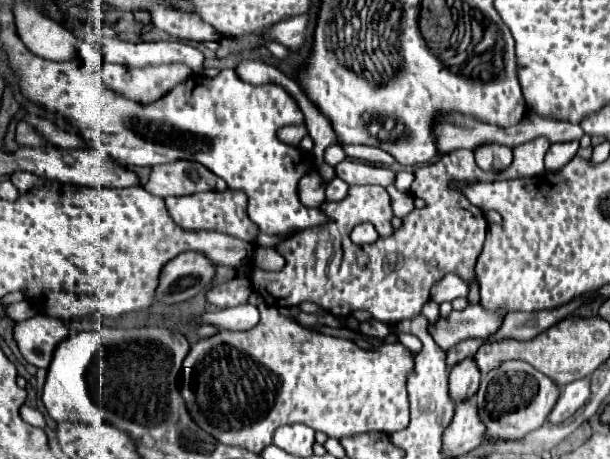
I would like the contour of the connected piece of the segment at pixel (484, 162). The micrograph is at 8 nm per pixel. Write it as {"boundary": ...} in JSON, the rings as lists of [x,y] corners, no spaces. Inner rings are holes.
{"boundary":[[[486,145],[474,151],[476,165],[482,171],[502,171],[512,165],[512,149],[500,145]]]}

